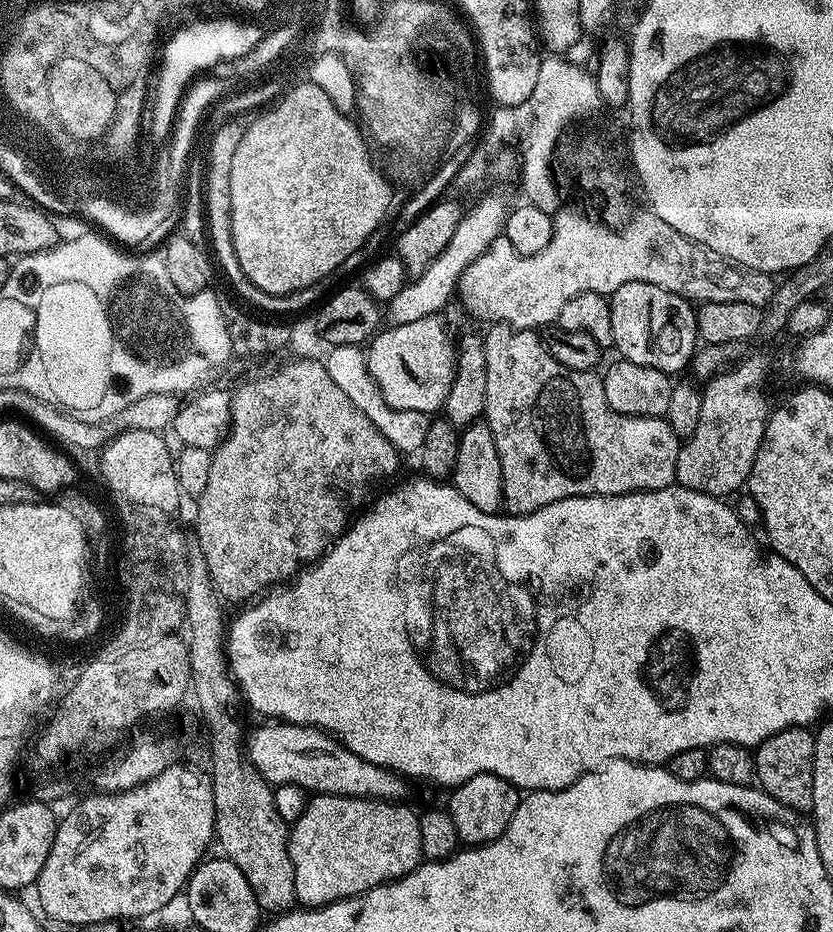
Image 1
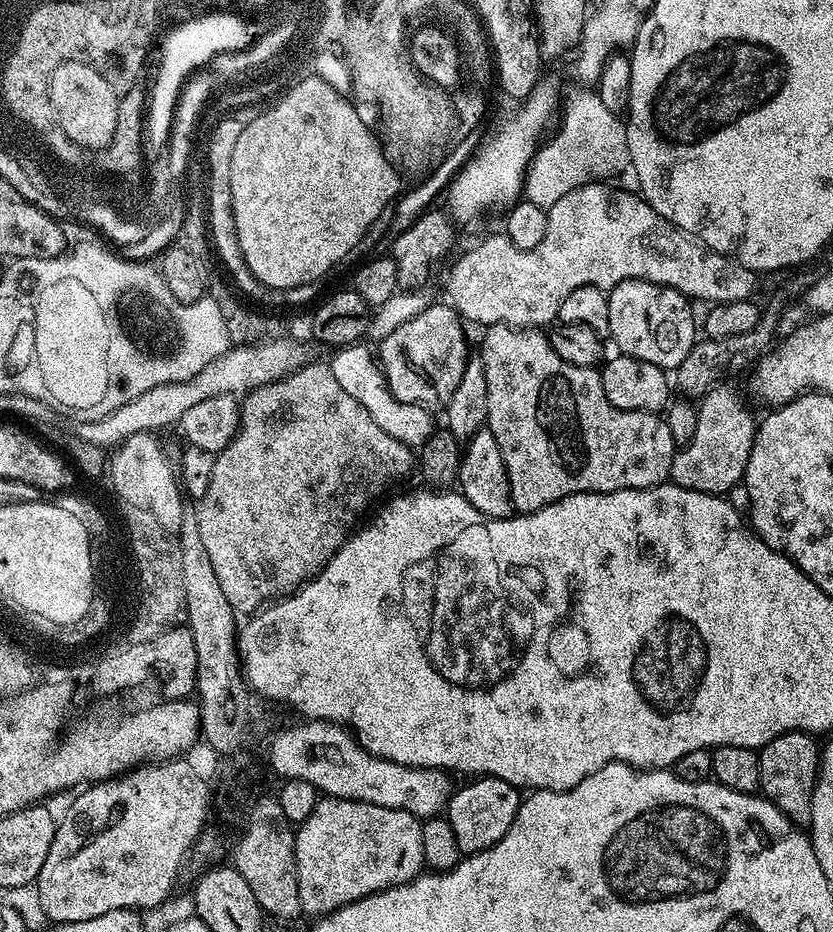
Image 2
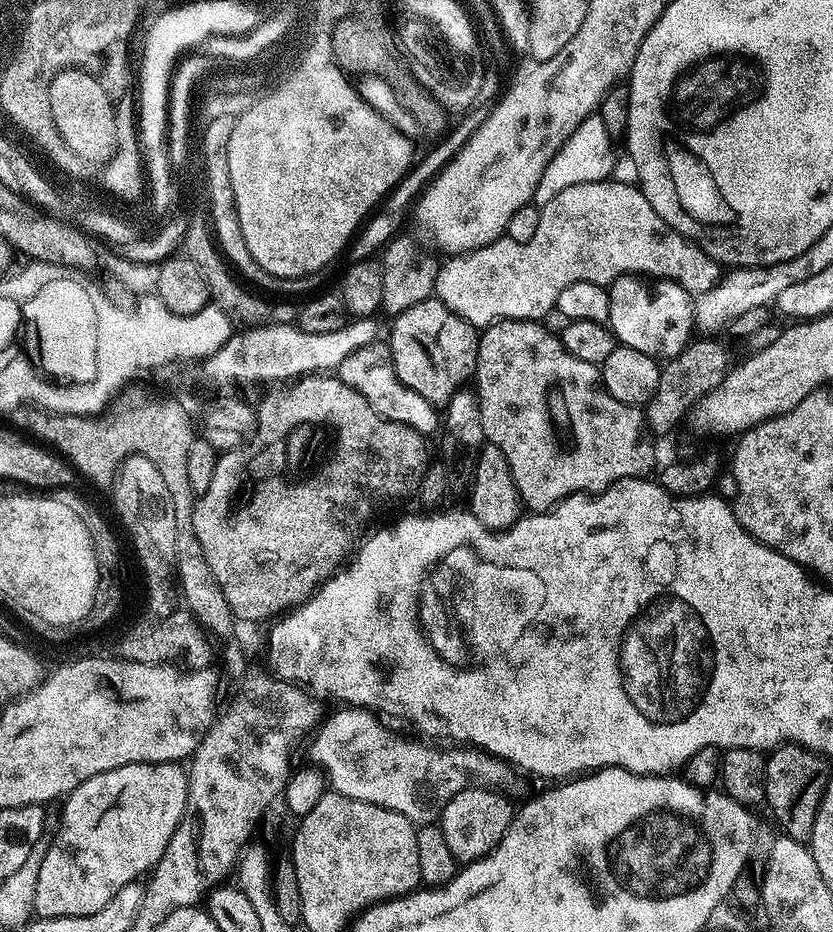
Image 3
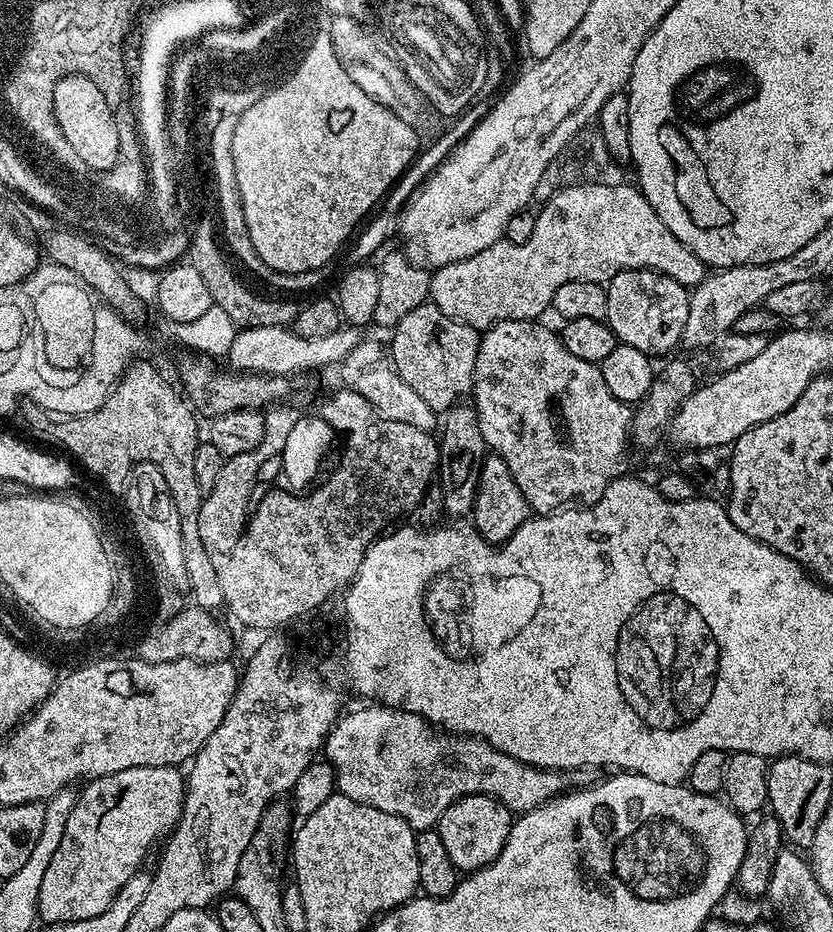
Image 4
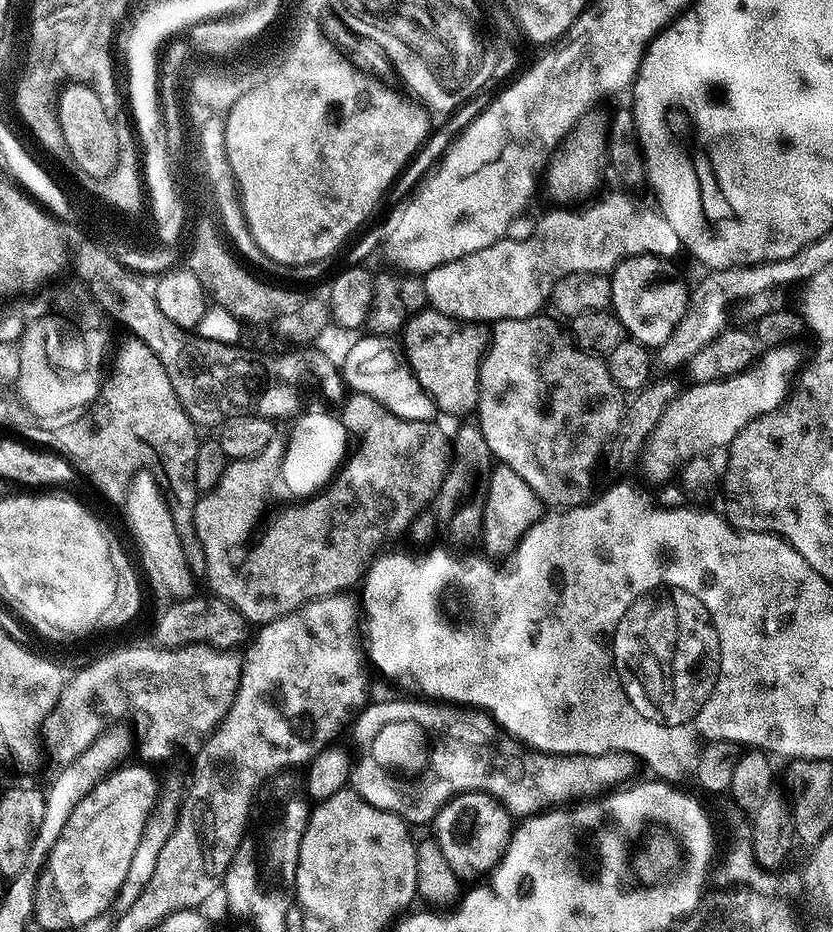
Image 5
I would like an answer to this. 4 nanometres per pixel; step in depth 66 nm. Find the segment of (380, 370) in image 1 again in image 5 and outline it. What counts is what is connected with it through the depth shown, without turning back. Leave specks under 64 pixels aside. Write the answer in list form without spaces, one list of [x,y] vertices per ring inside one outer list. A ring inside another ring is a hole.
[[[425,310],[411,316],[402,329],[402,350],[408,357],[412,372],[418,378],[418,382],[430,394],[437,409],[448,416],[464,416],[475,413],[478,394],[480,393],[480,364],[484,360],[484,354],[488,350],[490,332],[483,323],[475,320],[456,320],[453,316],[447,316],[435,310]]]

